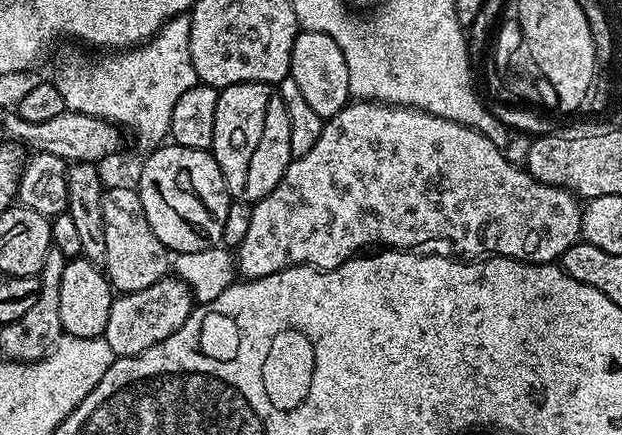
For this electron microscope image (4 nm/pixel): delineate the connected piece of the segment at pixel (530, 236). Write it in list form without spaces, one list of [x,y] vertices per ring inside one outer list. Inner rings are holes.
[[[359,100],[351,102],[345,107],[341,108],[336,115],[329,117],[324,123],[321,130],[320,138],[312,149],[308,150],[308,154],[300,157],[295,157],[286,168],[284,178],[280,178],[280,182],[276,186],[276,190],[272,190],[272,194],[268,194],[265,198],[258,201],[257,204],[251,207],[250,213],[252,214],[252,222],[248,222],[248,234],[244,234],[244,242],[240,242],[236,249],[236,265],[237,271],[244,274],[246,280],[255,280],[256,278],[264,278],[268,274],[276,274],[285,268],[295,268],[302,264],[306,264],[313,268],[320,268],[324,270],[336,269],[343,264],[344,261],[353,259],[358,253],[366,248],[369,244],[382,244],[378,246],[385,246],[390,250],[418,250],[421,249],[421,244],[430,244],[433,240],[447,240],[448,243],[454,247],[453,255],[458,258],[489,258],[491,256],[506,256],[510,260],[524,260],[528,264],[548,264],[557,261],[564,254],[564,250],[568,250],[572,245],[579,243],[582,235],[582,209],[583,205],[580,203],[579,197],[575,196],[572,192],[567,192],[565,188],[557,188],[556,186],[548,186],[544,182],[540,182],[536,178],[532,178],[525,167],[513,164],[512,161],[506,157],[507,153],[501,148],[497,148],[489,138],[484,134],[480,134],[474,128],[464,126],[460,122],[452,122],[448,118],[440,118],[433,116],[427,112],[420,111],[419,108],[400,108],[392,104],[380,104],[373,100]]]

